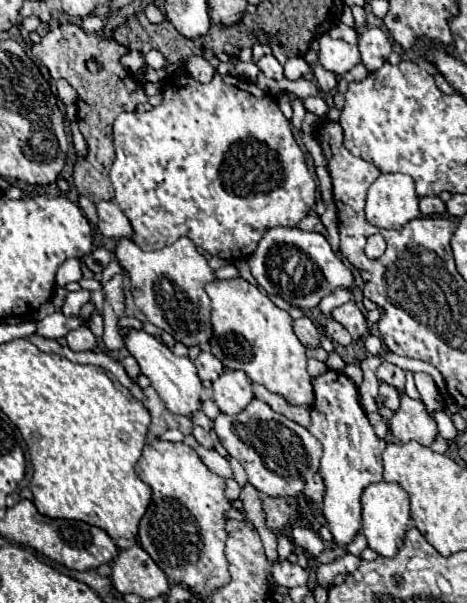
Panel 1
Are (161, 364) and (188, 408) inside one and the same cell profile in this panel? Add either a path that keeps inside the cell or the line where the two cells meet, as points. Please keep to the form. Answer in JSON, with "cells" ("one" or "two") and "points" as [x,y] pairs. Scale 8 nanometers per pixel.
{"cells":"one","points":[[184,388],[185,407]]}

